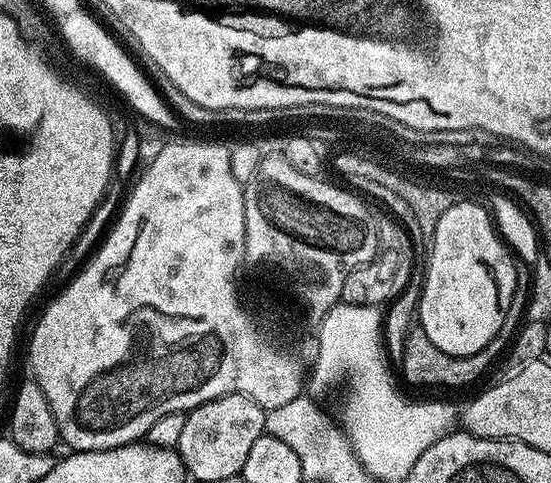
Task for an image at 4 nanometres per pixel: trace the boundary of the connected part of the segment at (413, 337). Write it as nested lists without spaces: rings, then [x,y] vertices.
[[[519,298],[512,299],[509,307],[504,311],[501,330],[497,330],[493,342],[489,342],[489,346],[485,346],[485,350],[477,350],[477,354],[469,354],[468,356],[445,354],[445,350],[441,350],[437,346],[433,346],[433,342],[429,342],[429,334],[425,334],[423,328],[412,326],[404,340],[404,348],[397,356],[399,357],[399,368],[403,371],[403,376],[409,383],[420,384],[423,388],[463,388],[466,384],[471,384],[474,380],[481,379],[486,374],[487,367],[502,352],[504,355],[508,351],[509,345],[514,341],[515,333],[520,327],[524,316],[524,301],[522,299],[519,300]]]

